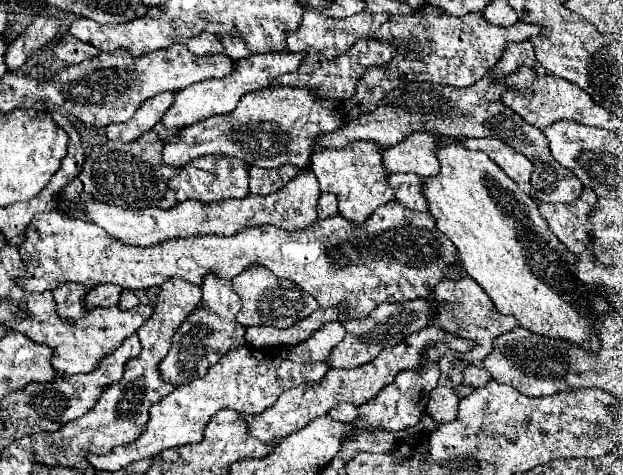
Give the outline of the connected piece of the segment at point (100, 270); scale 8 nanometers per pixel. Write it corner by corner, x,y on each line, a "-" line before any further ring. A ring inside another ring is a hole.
389,201
377,207
363,225
355,225
341,215
333,215
325,221
315,221
311,227
301,231
281,231
279,227
247,227
241,235
233,237
215,237
207,235
205,239
169,239
169,243
159,243
153,247
137,247
125,245
119,239
105,233
95,223
85,223
79,219
71,219
57,211
41,213
33,217
29,231
25,231
25,243
19,247
21,259
25,263
25,277
19,279
19,285
29,293
43,293
53,291
61,283
81,283
87,289
93,289
101,283
115,283
123,289
149,289
161,287
169,279
183,279
193,285
201,285
205,275
213,273
219,279
233,279
243,273
251,265
261,265
271,269
277,277
289,279
313,295
319,307
337,307
339,321
349,319
363,319
369,315
379,303
401,303
419,297
429,297
437,283
447,279
447,269
459,263
457,247
443,235
437,225
435,217
425,211
411,211
403,207
399,201

